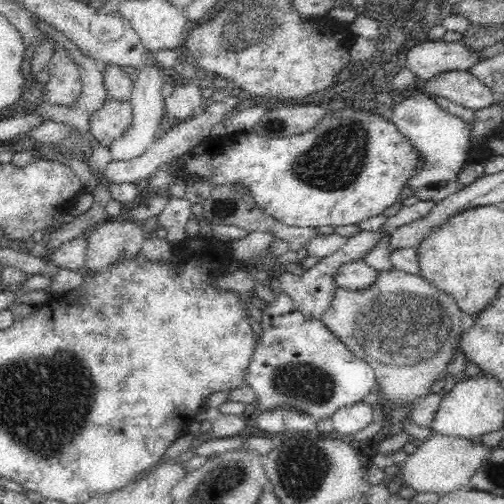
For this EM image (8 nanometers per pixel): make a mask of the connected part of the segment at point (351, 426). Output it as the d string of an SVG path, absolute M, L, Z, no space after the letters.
M362 401L343 406L331 416L334 435L338 437L344 434L354 435L364 430L376 416L374 406L364 404Z

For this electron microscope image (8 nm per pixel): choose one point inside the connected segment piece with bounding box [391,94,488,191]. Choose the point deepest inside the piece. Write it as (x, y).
(442, 140)

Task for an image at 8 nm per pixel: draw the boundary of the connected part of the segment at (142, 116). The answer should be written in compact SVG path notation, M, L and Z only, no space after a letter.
M142 67L140 75L134 80L130 106L132 109L132 122L128 129L120 135L110 146L110 156L114 161L128 161L142 158L150 143L157 138L157 130L162 124L167 124L168 117L165 110L165 98L162 96L163 76L156 67Z

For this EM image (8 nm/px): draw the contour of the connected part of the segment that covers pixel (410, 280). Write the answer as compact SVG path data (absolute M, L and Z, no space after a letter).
M392 266L390 269L387 270L376 270L376 280L370 284L370 286L367 286L367 288L364 288L363 290L356 291L356 290L348 290L343 289L340 287L334 288L334 293L330 302L330 306L326 306L324 310L322 310L322 322L326 325L326 328L329 328L332 331L332 334L335 334L358 358L362 359L362 362L368 363L375 372L375 392L380 394L381 398L384 398L384 402L387 402L387 405L385 405L386 410L387 409L394 409L394 408L400 408L401 409L409 409L410 415L407 415L406 418L410 418L411 416L411 410L415 409L415 406L419 403L420 399L423 399L425 396L428 396L431 392L432 385L440 378L440 374L446 370L446 366L450 364L450 360L452 360L452 356L454 356L454 352L457 350L457 345L459 344L459 338L462 333L462 311L460 310L460 307L457 305L457 302L450 297L448 294L444 293L444 291L439 290L434 286L433 284L430 284L424 277L420 276L419 274L406 274L405 272L402 272L402 270L398 270L395 266Z

